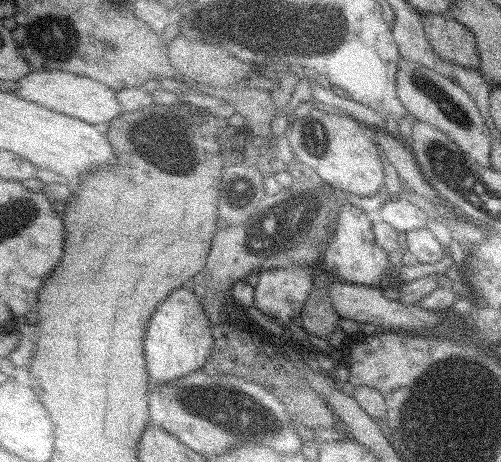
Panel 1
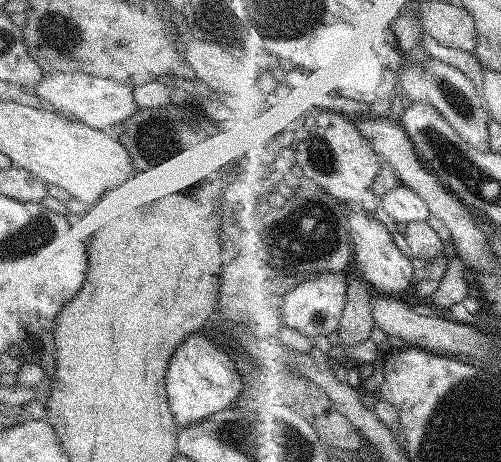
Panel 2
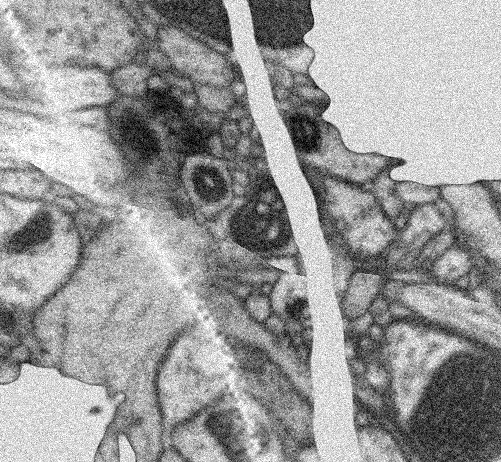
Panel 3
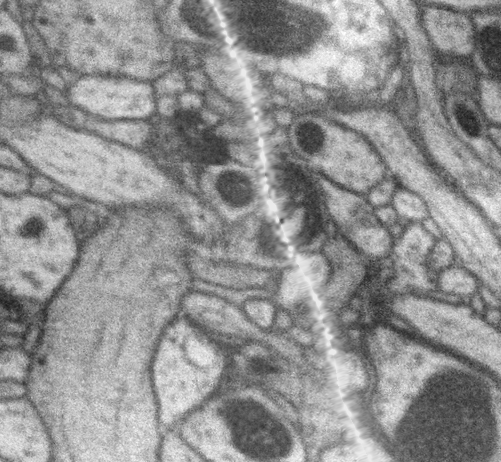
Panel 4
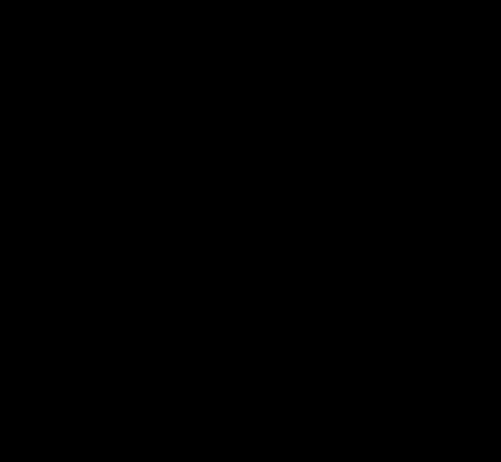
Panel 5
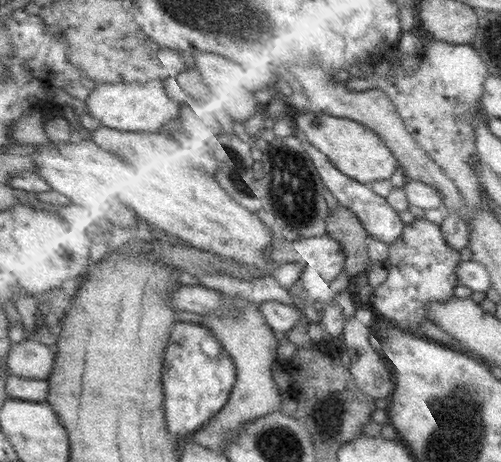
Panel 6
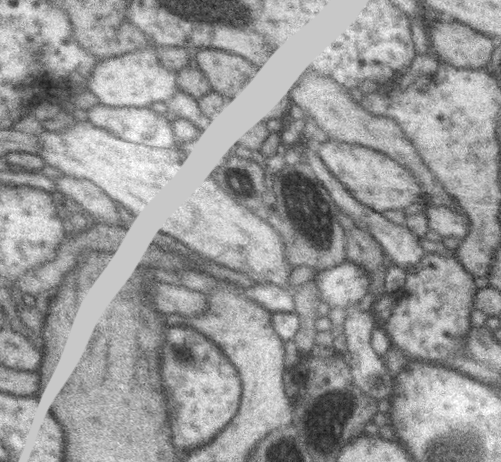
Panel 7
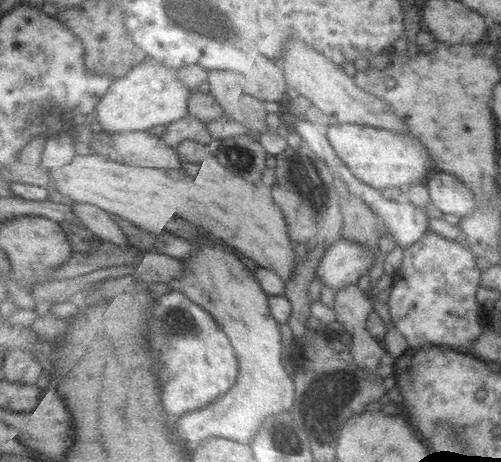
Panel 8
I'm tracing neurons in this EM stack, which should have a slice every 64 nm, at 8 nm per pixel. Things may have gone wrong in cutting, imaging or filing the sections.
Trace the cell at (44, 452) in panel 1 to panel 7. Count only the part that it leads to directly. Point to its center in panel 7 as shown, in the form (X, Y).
(23, 424)

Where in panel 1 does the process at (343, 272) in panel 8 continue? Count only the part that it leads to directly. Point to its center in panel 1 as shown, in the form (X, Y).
(280, 294)

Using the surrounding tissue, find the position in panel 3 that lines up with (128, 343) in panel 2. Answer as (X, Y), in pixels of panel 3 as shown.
(118, 330)

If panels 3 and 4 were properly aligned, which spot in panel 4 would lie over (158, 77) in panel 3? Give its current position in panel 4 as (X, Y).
(189, 91)

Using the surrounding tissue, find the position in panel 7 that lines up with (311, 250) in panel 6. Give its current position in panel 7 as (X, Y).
(331, 281)

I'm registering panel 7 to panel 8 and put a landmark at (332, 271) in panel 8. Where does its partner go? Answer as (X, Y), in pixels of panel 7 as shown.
(340, 285)

